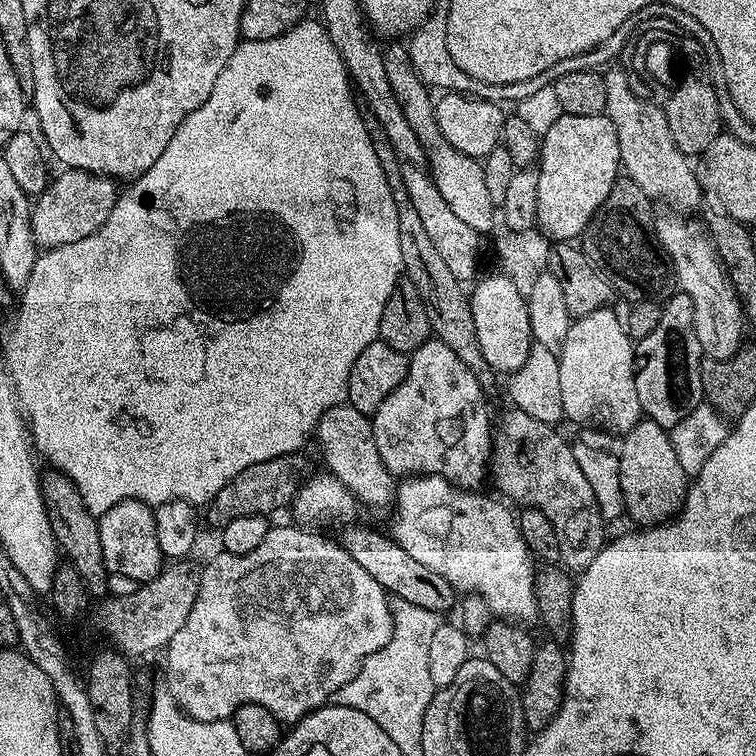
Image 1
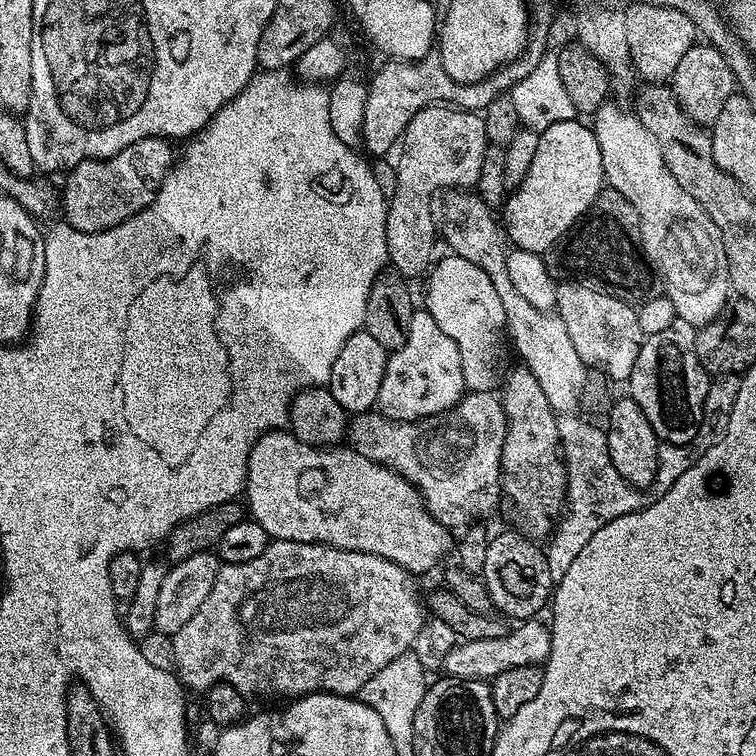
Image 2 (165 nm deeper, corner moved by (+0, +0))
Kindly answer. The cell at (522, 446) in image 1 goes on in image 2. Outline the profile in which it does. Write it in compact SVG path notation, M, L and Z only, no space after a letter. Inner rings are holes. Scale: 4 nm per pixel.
M465 391L460 401L450 410L427 416L421 420L391 420L379 410L361 412L351 417L346 440L351 451L362 454L367 460L386 466L410 482L424 500L424 506L439 524L450 530L460 530L469 522L480 522L483 516L492 516L502 504L502 477L500 451L506 438L508 419L503 399L495 391Z

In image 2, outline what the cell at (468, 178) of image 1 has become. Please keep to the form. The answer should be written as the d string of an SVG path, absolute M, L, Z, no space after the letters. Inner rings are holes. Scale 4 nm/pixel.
M446 256L440 262L438 260L431 267L425 282L425 311L458 346L462 355L465 387L472 392L495 391L502 382L508 339L506 312L498 292L494 290L494 284L480 266L453 256Z

